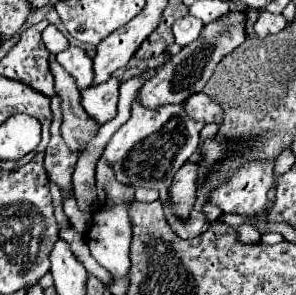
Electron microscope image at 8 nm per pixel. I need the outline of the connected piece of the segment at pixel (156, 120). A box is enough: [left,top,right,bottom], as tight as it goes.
[102,103,208,239]

